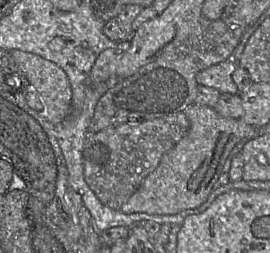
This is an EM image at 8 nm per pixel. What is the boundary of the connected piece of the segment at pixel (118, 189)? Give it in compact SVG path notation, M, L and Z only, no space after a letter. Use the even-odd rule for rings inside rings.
M180 112L89 133L83 149L85 182L103 205L120 210L141 182L157 168L163 155L187 133L189 127L186 115Z

